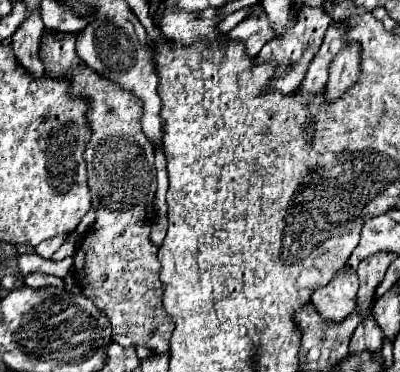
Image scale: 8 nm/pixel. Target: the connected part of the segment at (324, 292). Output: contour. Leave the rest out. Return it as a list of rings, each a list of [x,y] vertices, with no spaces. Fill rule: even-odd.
[[[346,269],[334,273],[332,281],[326,287],[320,287],[312,293],[312,303],[318,313],[330,321],[342,321],[356,307],[358,293],[358,277],[356,273],[348,273]]]

